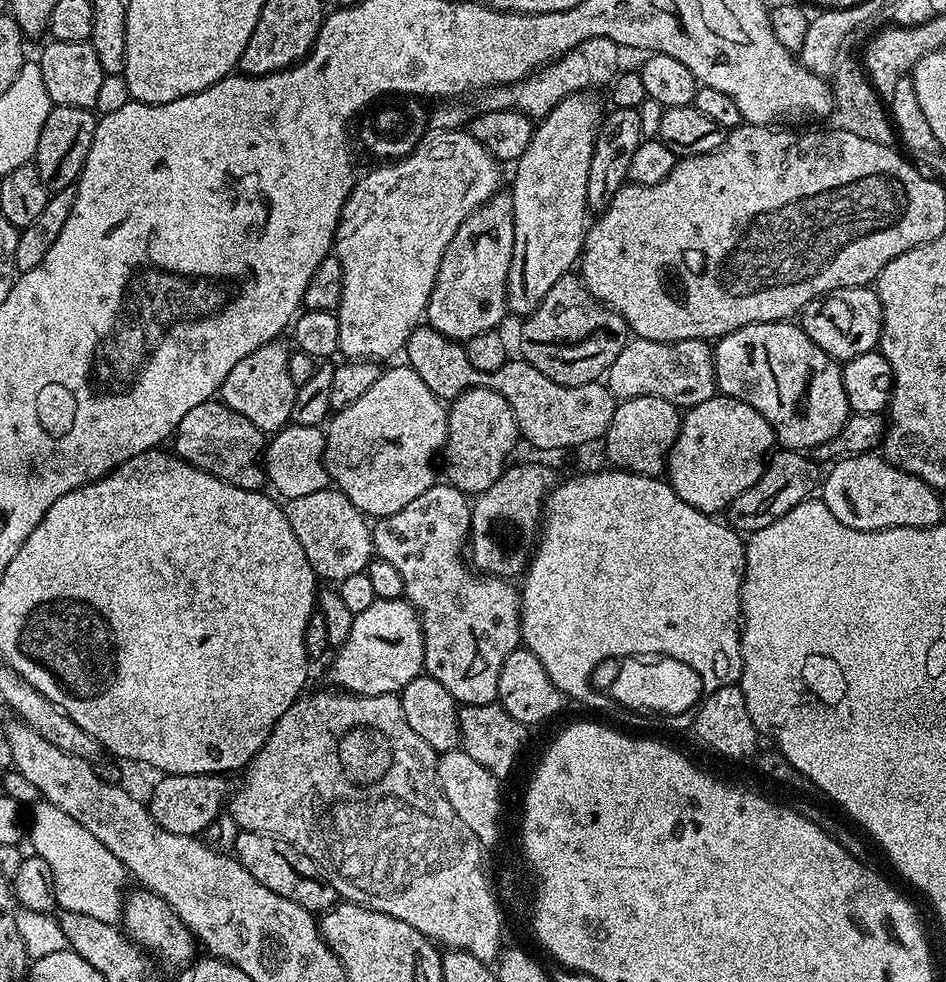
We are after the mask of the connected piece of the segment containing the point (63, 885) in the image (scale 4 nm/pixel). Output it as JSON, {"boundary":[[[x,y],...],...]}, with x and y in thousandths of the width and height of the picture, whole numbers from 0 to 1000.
{"boundary":[[[43,817],[33,824],[34,827],[34,865],[37,871],[42,872],[53,882],[55,891],[55,905],[59,911],[60,922],[69,929],[78,931],[91,931],[94,935],[104,935],[104,939],[123,941],[128,936],[131,928],[131,914],[133,903],[131,904],[131,892],[133,896],[133,885],[87,837],[78,837],[70,825],[61,825],[61,821]]]}

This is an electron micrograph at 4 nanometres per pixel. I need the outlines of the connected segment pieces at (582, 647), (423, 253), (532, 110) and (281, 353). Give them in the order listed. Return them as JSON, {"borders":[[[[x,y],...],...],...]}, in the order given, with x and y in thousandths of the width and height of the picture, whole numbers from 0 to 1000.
{"borders":[[[[638,475],[635,481],[622,481],[618,485],[605,485],[601,489],[593,488],[591,492],[580,501],[578,510],[575,514],[575,524],[573,526],[573,537],[569,543],[569,553],[562,563],[562,568],[558,572],[558,577],[553,584],[554,599],[549,600],[550,604],[550,650],[553,659],[560,661],[564,666],[564,670],[569,670],[569,674],[573,674],[573,678],[577,682],[577,686],[581,686],[581,695],[586,695],[586,699],[601,714],[610,713],[613,717],[622,717],[626,713],[626,683],[633,678],[637,672],[650,673],[652,670],[661,668],[678,668],[679,666],[691,666],[692,668],[707,668],[708,670],[717,670],[717,674],[725,674],[725,678],[729,678],[742,690],[745,702],[754,705],[760,701],[766,701],[770,697],[781,698],[782,687],[786,685],[786,671],[784,670],[784,662],[782,661],[782,641],[784,638],[784,628],[782,626],[782,602],[784,601],[784,593],[786,592],[786,556],[788,551],[784,549],[783,543],[776,541],[770,537],[768,533],[759,531],[747,521],[739,521],[734,519],[734,515],[729,515],[725,511],[721,511],[721,507],[717,507],[717,503],[712,503],[712,499],[706,494],[705,488],[695,487],[691,485],[680,485],[673,481],[662,481],[658,477],[650,475]]],[[[477,129],[466,134],[457,132],[449,137],[443,149],[432,157],[426,159],[424,163],[418,165],[406,165],[394,175],[389,175],[385,180],[377,182],[372,188],[372,197],[368,199],[368,204],[364,208],[364,213],[359,219],[359,225],[355,231],[355,243],[353,245],[353,260],[359,268],[359,313],[355,315],[357,324],[357,352],[359,353],[358,362],[368,367],[392,367],[394,369],[410,369],[413,363],[423,363],[427,356],[427,350],[431,347],[433,340],[439,334],[445,333],[449,325],[455,299],[459,295],[459,287],[463,283],[463,271],[467,267],[467,259],[471,259],[471,251],[476,251],[476,242],[484,238],[484,230],[493,226],[496,218],[505,211],[506,208],[513,208],[519,200],[530,195],[529,187],[530,164],[521,161],[505,145],[499,140],[498,133],[481,134]]],[[[624,39],[619,43],[615,43],[611,47],[607,47],[601,53],[598,54],[598,56],[592,57],[590,60],[584,62],[584,64],[577,65],[575,68],[567,70],[567,72],[561,73],[561,75],[558,77],[553,77],[553,79],[548,84],[543,84],[542,86],[526,86],[522,90],[508,93],[506,97],[502,99],[502,102],[504,101],[504,111],[506,111],[507,114],[525,114],[526,112],[539,112],[540,110],[544,110],[547,114],[551,114],[554,118],[559,120],[574,120],[574,118],[577,116],[581,116],[581,112],[586,112],[586,108],[590,108],[590,106],[600,98],[608,98],[610,96],[621,95],[623,92],[630,92],[626,90],[634,90],[637,88],[637,86],[637,90],[640,88],[646,87],[647,82],[651,80],[658,69],[658,66],[655,66],[655,56],[658,56],[658,50],[655,46],[650,45],[649,43],[645,43],[645,39]]],[[[289,348],[268,356],[268,360],[260,360],[260,365],[256,365],[252,373],[239,381],[239,389],[235,389],[230,400],[232,406],[243,413],[243,418],[252,418],[256,426],[264,426],[264,430],[268,430],[268,434],[273,434],[280,442],[291,442],[303,435],[311,418],[314,393],[307,389],[307,354],[296,349]]]]}

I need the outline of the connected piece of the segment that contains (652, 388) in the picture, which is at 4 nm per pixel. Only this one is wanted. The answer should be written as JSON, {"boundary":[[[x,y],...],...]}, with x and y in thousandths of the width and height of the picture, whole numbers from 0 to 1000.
{"boundary":[[[675,344],[665,345],[664,351],[649,365],[641,380],[641,390],[652,408],[690,403],[704,405],[704,409],[726,418],[738,409],[746,409],[758,402],[755,381],[754,351],[747,346],[721,348],[687,348]]]}

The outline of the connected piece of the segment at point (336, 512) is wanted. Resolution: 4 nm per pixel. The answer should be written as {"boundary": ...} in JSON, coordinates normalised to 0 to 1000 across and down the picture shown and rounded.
{"boundary":[[[348,495],[305,509],[302,520],[307,540],[311,540],[311,548],[315,548],[323,568],[328,568],[328,576],[339,592],[358,593],[370,589],[370,585],[386,581],[390,572],[395,569],[390,531],[358,497]]]}

